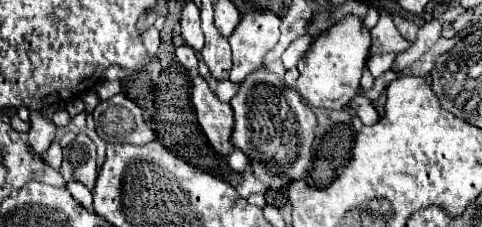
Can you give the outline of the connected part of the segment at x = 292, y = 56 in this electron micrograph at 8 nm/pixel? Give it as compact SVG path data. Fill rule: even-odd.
M299 37L299 39L295 39L295 41L285 49L285 53L281 55L281 61L283 61L285 69L291 69L291 67L297 65L297 61L301 59L301 55L303 55L303 53L307 51L307 47L309 47L309 41L311 41L311 37Z

